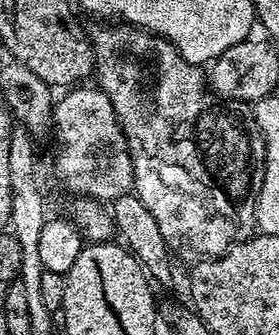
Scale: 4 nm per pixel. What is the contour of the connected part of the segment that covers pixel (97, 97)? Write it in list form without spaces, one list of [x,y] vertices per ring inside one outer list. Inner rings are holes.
[[[74,87],[63,97],[59,96],[54,103],[54,119],[52,137],[62,146],[58,149],[58,165],[62,168],[62,181],[68,188],[82,199],[93,199],[103,203],[113,203],[119,197],[125,197],[134,188],[134,168],[130,152],[126,150],[126,136],[122,134],[122,125],[118,121],[112,103],[101,89],[91,87]]]

